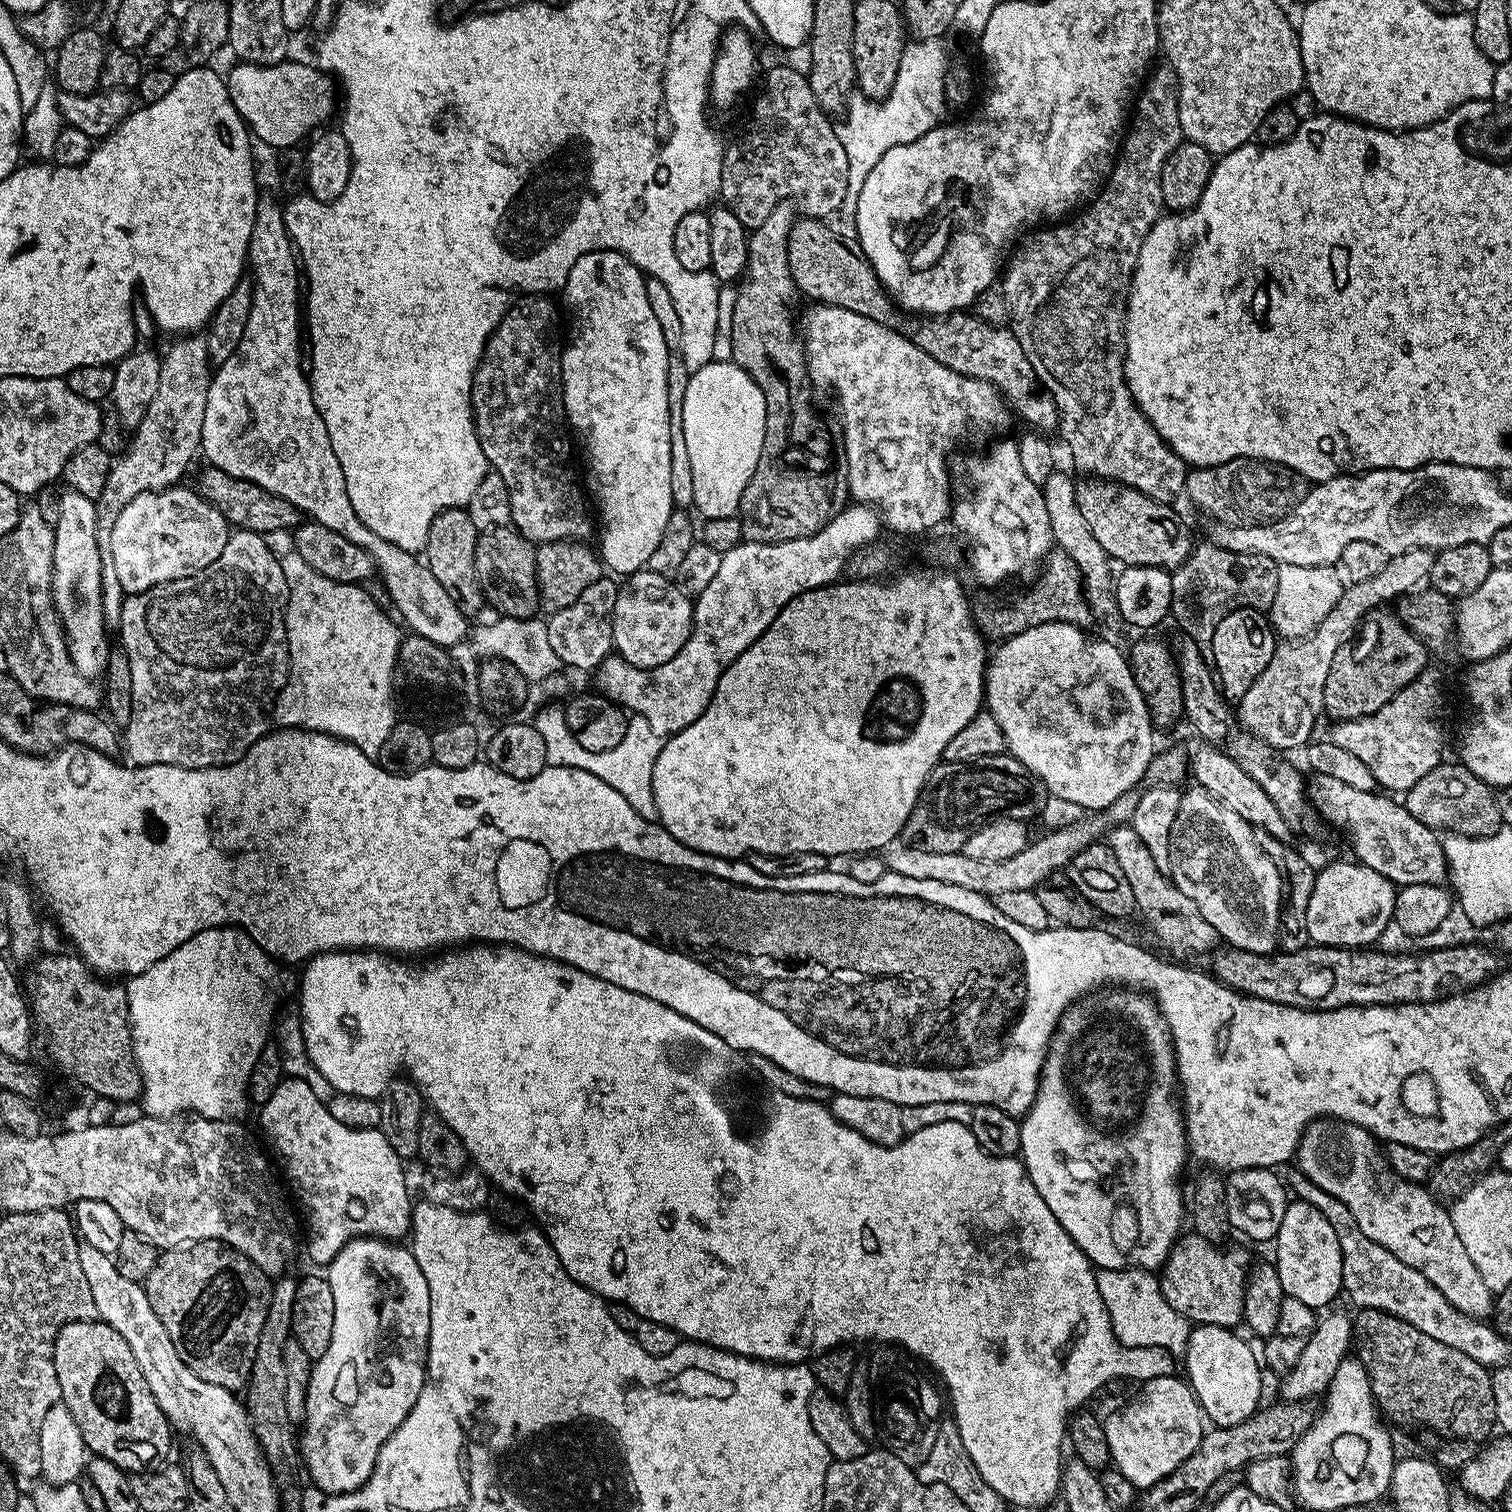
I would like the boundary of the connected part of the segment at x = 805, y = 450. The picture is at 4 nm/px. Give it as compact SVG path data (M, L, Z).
M788 202L774 206L774 210L770 210L770 218L766 218L762 226L751 229L748 237L748 271L742 277L741 288L735 289L732 301L731 363L748 371L758 390L762 390L766 397L766 438L758 466L742 494L738 513L743 521L743 539L763 544L814 535L832 521L850 500L844 445L828 433L827 422L816 416L816 408L812 405L814 385L808 379L808 364L804 361L804 346L798 335L798 320L792 317L792 308L788 305L798 296L788 265L788 235L798 219L791 207L793 205Z

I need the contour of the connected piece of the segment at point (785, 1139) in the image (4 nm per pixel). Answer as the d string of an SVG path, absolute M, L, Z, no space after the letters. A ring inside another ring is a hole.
M476 942L471 946L464 946L459 950L448 950L437 956L440 956L437 960L422 965L420 972L408 965L411 963L401 962L391 955L378 951L373 951L371 954L357 954L352 950L341 950L322 952L318 956L313 956L303 965L304 973L300 976L300 1000L298 1000L301 1030L309 1058L318 1068L319 1073L326 1078L326 1081L330 1082L335 1093L348 1093L372 1100L384 1095L385 1083L397 1079L399 1072L396 1071L400 1067L404 1067L403 1075L416 1085L416 1089L424 1097L425 1105L435 1115L440 1116L442 1122L446 1122L446 1126L450 1126L450 1130L454 1130L454 1134L458 1134L458 1138L462 1138L471 1163L484 1173L484 1179L495 1187L497 1184L502 1191L517 1196L517 1198L512 1198L526 1206L531 1215L532 1212L536 1215L537 1221L535 1220L535 1223L547 1236L550 1246L554 1246L554 1254L558 1254L560 1264L566 1270L566 1274L570 1274L570 1278L574 1278L574 1282L586 1286L605 1301L630 1306L630 1310L638 1313L641 1320L670 1326L670 1330L674 1330L685 1341L708 1344L711 1348L721 1348L723 1352L751 1356L753 1360L763 1360L774 1364L808 1364L832 1348L855 1345L857 1343L855 1340L881 1340L884 1344L897 1344L898 1347L905 1348L910 1355L921 1356L940 1375L940 1380L944 1383L945 1390L948 1391L948 1400L952 1403L953 1417L951 1416L951 1419L956 1425L962 1446L968 1455L968 1461L982 1478L982 1482L986 1482L986 1486L990 1486L990 1490L997 1492L1001 1498L1008 1501L1009 1505L1016 1507L1017 1504L1020 1508L1035 1508L1035 1510L1041 1510L1051 1505L1061 1491L1062 1459L1060 1460L1060 1451L1063 1448L1065 1451L1068 1421L1072 1419L1073 1412L1081 1411L1087 1405L1084 1403L1103 1384L1108 1384L1115 1378L1116 1372L1120 1372L1122 1379L1134 1380L1136 1384L1175 1373L1173 1353L1164 1347L1126 1347L1124 1344L1118 1343L1112 1334L1112 1323L1108 1317L1106 1306L1102 1302L1102 1294L1098 1294L1097 1269L1089 1260L1088 1255L1076 1245L1074 1238L1068 1236L1068 1232L1060 1224L1060 1220L1054 1218L1050 1206L1046 1206L1046 1202L1042 1202L1042 1194L1038 1194L1034 1182L1028 1176L1028 1171L1024 1169L1023 1159L1017 1158L1015 1155L992 1156L979 1145L978 1139L971 1132L969 1125L962 1122L938 1122L934 1126L922 1126L922 1130L907 1133L904 1139L899 1140L893 1148L872 1144L866 1138L862 1138L862 1134L858 1134L856 1130L850 1130L848 1126L838 1122L838 1118L834 1118L831 1107L827 1103L790 1098L790 1094L773 1092L771 1088L761 1086L746 1071L746 1064L741 1053L733 1050L726 1042L722 1042L722 1038L718 1038L718 1034L710 1034L710 1030L702 1030L702 1026L698 1026L698 1022L690 1022L690 1018L678 1014L678 1010L670 1010L670 1006L662 1006L662 1002L654 1002L654 998L646 998L637 992L622 990L622 986L614 986L614 982L594 978L594 974L580 972L574 966L562 963L561 960L553 960L551 956L536 956L533 952L511 946L493 946L487 942ZM1122 1356L1144 1356L1144 1364L1132 1364L1126 1368Z

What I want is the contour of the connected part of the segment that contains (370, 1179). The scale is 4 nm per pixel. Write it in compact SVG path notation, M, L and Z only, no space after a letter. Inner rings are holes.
M284 1078L270 1100L260 1109L260 1128L276 1147L284 1172L300 1195L304 1216L308 1219L308 1256L314 1263L327 1266L352 1240L375 1238L400 1242L409 1235L412 1227L414 1199L404 1181L405 1161L386 1142L379 1127L351 1129L334 1119L327 1103L319 1101L305 1081Z

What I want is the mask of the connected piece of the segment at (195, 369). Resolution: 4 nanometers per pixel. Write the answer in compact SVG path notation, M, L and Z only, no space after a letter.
M184 334L168 348L168 353L163 353L158 374L158 390L150 402L150 410L142 418L140 425L131 433L123 452L115 457L112 469L108 471L108 481L104 487L103 503L108 503L109 521L116 520L118 514L138 494L143 492L161 492L181 483L188 463L201 451L200 439L202 438L202 418L206 414L206 398L208 386L212 382L213 369L208 363L208 351L203 335Z

